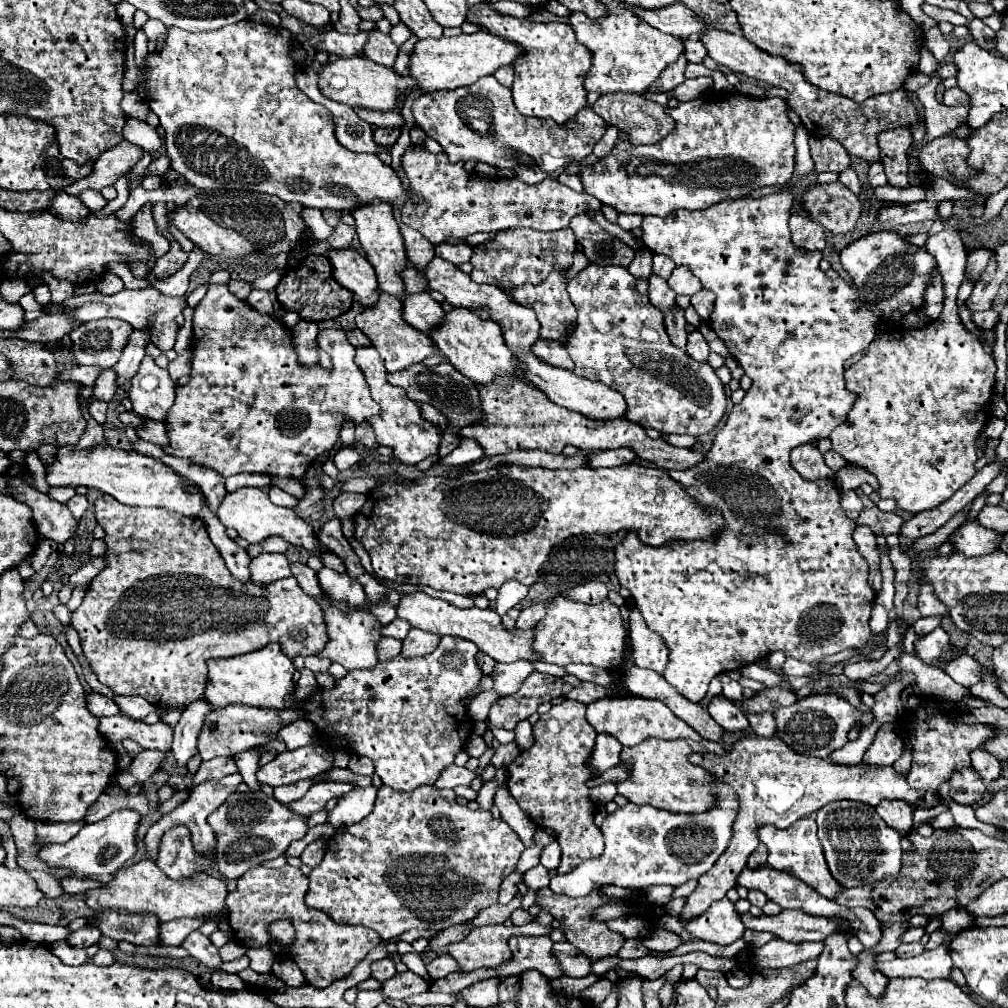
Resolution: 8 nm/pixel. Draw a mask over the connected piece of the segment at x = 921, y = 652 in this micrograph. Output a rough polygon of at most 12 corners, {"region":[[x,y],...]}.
{"region":[[942,627],[920,635],[914,653],[926,665],[954,651]]}

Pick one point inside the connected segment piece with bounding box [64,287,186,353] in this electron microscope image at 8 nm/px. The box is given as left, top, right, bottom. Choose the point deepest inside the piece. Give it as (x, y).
(147, 308)

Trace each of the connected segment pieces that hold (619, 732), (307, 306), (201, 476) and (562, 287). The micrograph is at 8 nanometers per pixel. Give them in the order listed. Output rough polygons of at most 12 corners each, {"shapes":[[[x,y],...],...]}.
{"shapes":[[[636,695],[588,705],[588,723],[632,747],[702,737],[664,703]],[[306,255],[276,287],[286,311],[306,321],[352,307],[326,255]],[[164,453],[176,473],[194,481],[204,491],[216,515],[224,493],[224,477],[218,471]],[[564,271],[506,291],[530,307],[542,339],[572,335],[578,311]]]}

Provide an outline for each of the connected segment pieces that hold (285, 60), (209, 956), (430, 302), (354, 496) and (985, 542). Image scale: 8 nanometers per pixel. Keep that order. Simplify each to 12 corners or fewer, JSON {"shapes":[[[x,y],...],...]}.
{"shapes":[[[168,29],[170,169],[352,213],[410,193],[338,143],[290,29]],[[200,931],[184,939],[184,947],[208,969],[222,965],[218,947]],[[428,293],[404,297],[404,319],[432,331],[446,317]],[[340,493],[336,517],[354,517],[366,503],[362,493]],[[978,521],[958,527],[950,539],[968,557],[998,551],[1002,535]]]}

